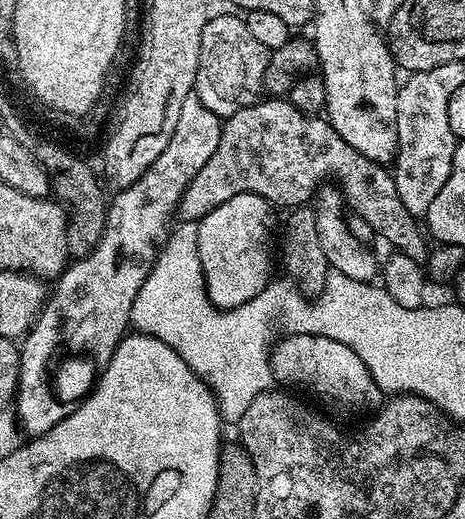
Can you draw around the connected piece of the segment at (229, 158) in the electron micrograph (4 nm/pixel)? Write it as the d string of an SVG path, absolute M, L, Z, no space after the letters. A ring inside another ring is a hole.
M281 96L258 100L224 119L219 145L184 190L177 214L182 221L198 222L220 204L225 204L236 195L245 194L259 195L279 208L297 208L306 205L306 201L310 201L316 195L318 188L330 179L328 176L334 176L333 180L340 188L344 201L346 198L351 206L350 211L363 217L371 226L374 235L389 242L398 253L409 256L422 266L426 265L431 251L430 245L427 246L426 235L416 215L409 213L403 205L403 200L399 198L392 171L378 162L369 160L361 152L356 152L355 148L335 132L328 119L320 115L301 113L287 98Z

